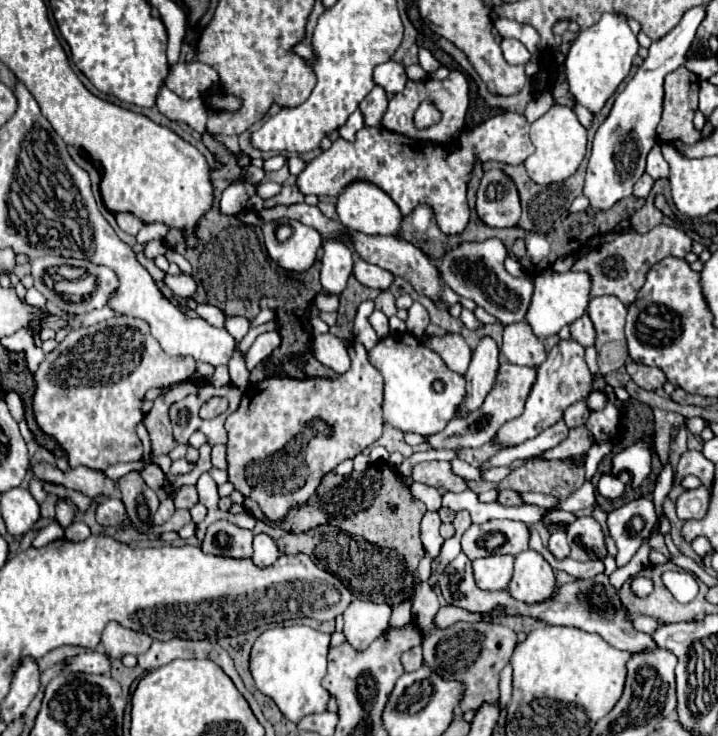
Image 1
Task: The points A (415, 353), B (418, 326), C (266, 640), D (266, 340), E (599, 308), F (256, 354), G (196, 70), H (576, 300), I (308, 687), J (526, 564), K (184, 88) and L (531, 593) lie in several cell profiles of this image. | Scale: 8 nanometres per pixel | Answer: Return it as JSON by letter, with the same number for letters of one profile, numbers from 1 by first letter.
{"A":1,"B":2,"C":3,"D":4,"E":5,"F":4,"G":6,"H":7,"I":3,"J":8,"K":6,"L":8}

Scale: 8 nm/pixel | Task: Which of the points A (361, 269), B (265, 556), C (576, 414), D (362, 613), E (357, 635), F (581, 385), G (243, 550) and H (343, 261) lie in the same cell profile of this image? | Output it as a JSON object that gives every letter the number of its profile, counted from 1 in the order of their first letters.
{"A":1,"B":2,"C":3,"D":4,"E":4,"F":5,"G":6,"H":7}

